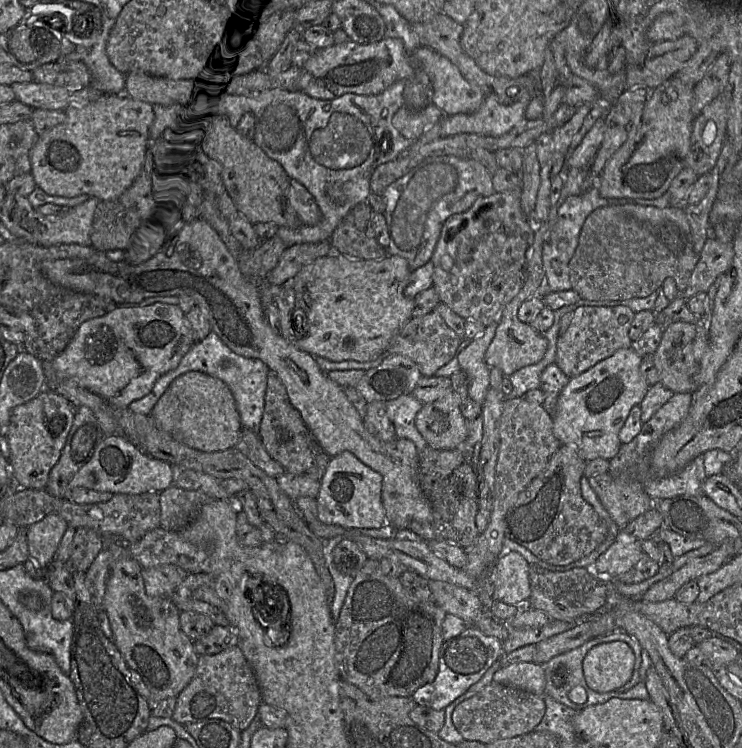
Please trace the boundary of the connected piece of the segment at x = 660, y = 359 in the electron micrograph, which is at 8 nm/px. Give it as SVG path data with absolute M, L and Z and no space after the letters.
M698 320L697 325L688 322L674 322L665 328L661 342L653 353L654 365L660 377L660 383L677 393L693 394L695 375L700 369L700 362L709 347L707 321Z

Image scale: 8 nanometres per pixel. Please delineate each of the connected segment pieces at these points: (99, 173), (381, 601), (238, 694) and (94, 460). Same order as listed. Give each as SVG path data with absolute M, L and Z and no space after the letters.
M104 93L84 106L69 106L65 115L63 123L39 135L30 152L36 185L51 196L86 194L100 201L117 198L134 183L151 155L153 106L125 93Z
M368 558L353 578L336 621L335 661L341 679L355 685L371 699L412 697L418 688L433 682L437 676L446 614L435 602L420 601L411 596L400 578L384 575L380 562Z
M235 646L215 655L199 655L194 677L178 695L172 718L182 725L220 719L242 732L257 715L261 700L255 673L241 649Z
M121 433L106 435L100 442L93 457L75 474L68 485L72 492L83 487L113 494L144 494L162 492L174 484L172 465L153 458Z

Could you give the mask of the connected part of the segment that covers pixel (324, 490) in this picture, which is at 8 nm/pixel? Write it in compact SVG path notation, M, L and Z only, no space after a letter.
M347 450L331 457L317 496L318 519L322 523L346 529L377 529L385 526L387 521L382 486L381 474L364 464L352 452Z

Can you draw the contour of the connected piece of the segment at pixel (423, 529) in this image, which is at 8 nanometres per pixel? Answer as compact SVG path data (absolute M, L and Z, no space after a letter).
M459 370L450 377L452 388L460 397L460 408L467 424L466 440L454 449L427 446L418 452L418 480L433 509L433 521L412 521L407 530L417 538L445 539L462 548L470 546L480 534L476 527L478 507L478 467L483 437L482 406L468 395L468 378Z

